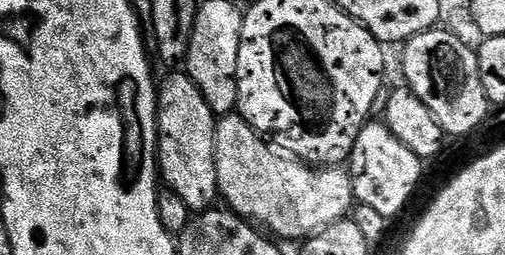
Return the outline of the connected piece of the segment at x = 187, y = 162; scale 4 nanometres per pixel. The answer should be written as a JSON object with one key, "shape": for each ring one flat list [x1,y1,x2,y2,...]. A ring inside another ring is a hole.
{"shape":[[173,72,169,74,170,78,160,83,159,93,157,96,157,165,159,167,159,178,162,183,165,182,171,189,177,193,177,198,192,212,204,212,214,205,213,201,218,201,219,191,217,188,217,165,215,164,215,136,217,135,217,123,215,115,209,105,205,103,205,97,197,91,196,86,189,81,188,77,181,72]]}

